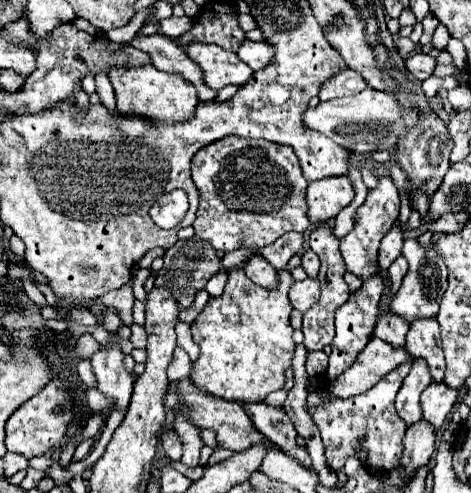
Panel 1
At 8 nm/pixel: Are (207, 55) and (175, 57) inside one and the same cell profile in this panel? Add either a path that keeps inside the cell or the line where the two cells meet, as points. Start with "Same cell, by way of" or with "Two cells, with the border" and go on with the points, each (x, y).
Two cells, with the border (187, 49), (188, 56), (194, 62), (197, 62), (197, 65), (200, 65), (205, 85), (217, 90), (217, 96), (214, 100)

